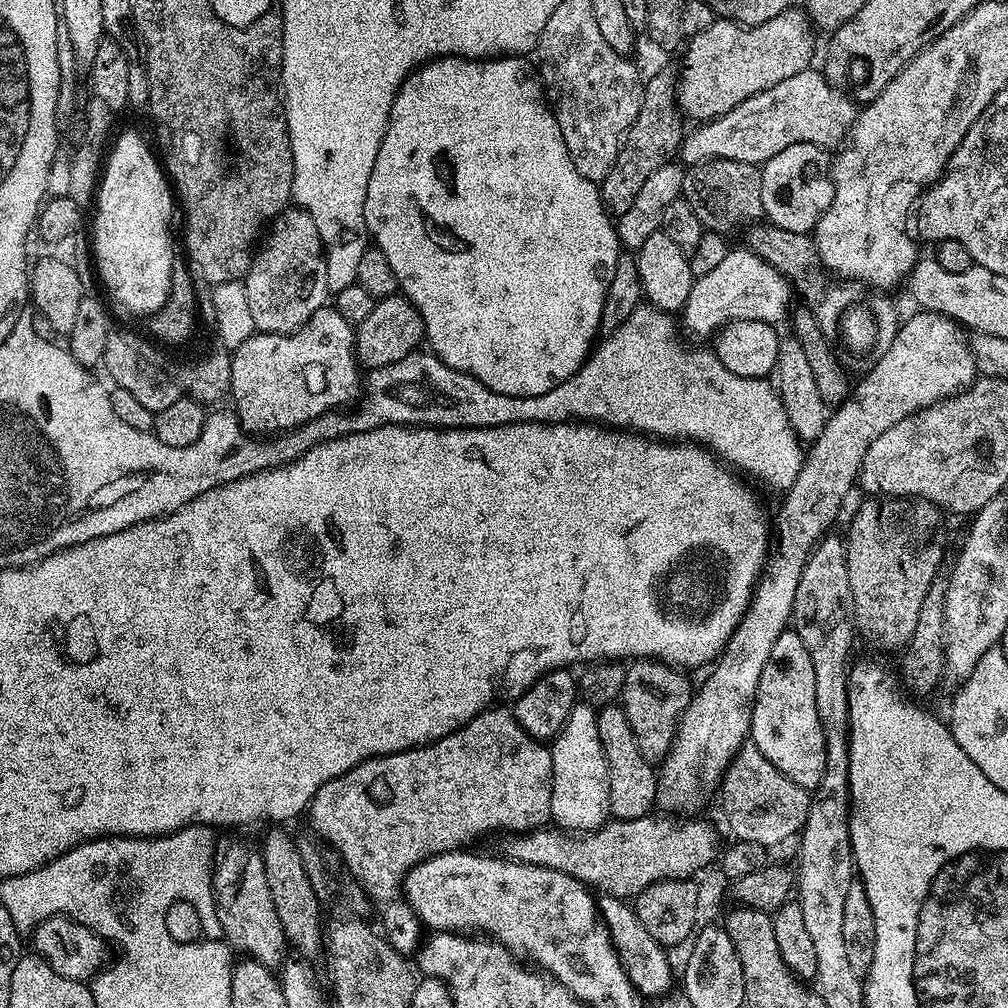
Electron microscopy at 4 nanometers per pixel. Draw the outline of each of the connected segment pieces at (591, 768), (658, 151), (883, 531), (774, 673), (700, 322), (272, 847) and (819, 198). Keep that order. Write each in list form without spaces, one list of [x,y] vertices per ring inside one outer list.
[[[577,702],[570,710],[570,718],[551,741],[552,793],[550,794],[551,823],[565,832],[587,834],[601,828],[609,819],[608,763],[598,738],[597,709],[585,702]]]
[[[675,71],[656,72],[652,77],[647,77],[640,97],[638,118],[624,135],[624,143],[620,145],[620,153],[606,178],[599,185],[600,197],[604,200],[604,207],[609,213],[619,214],[630,210],[638,190],[643,184],[666,163],[669,163],[679,153],[680,144],[686,135],[685,121],[676,103],[676,85],[678,76]]]
[[[904,498],[892,502],[889,508],[880,508],[875,499],[865,499],[865,504],[856,512],[852,525],[846,531],[846,547],[848,550],[848,573],[850,574],[850,590],[852,591],[852,607],[854,624],[872,640],[877,640],[884,648],[903,649],[910,642],[910,634],[914,634],[914,626],[918,626],[918,613],[922,611],[922,602],[930,590],[930,586],[938,579],[936,572],[940,564],[936,556],[936,527],[940,524],[941,509],[931,500]]]
[[[791,630],[782,633],[778,642],[774,642],[774,650],[770,650],[770,658],[766,658],[752,707],[750,740],[786,774],[786,778],[790,778],[790,782],[809,790],[822,782],[822,770],[826,770],[826,742],[814,692],[814,666],[802,638]]]
[[[745,246],[746,248],[736,248],[733,247],[726,254],[726,258],[722,258],[722,263],[716,267],[715,270],[710,270],[710,274],[702,274],[701,276],[695,277],[692,289],[689,292],[689,296],[685,300],[685,304],[682,309],[682,316],[684,316],[684,324],[693,332],[696,336],[709,336],[709,338],[715,337],[719,333],[720,329],[724,327],[725,324],[733,324],[736,320],[761,320],[767,324],[773,326],[779,325],[779,320],[789,315],[790,307],[788,308],[788,303],[791,302],[792,296],[794,300],[794,289],[791,284],[789,284],[788,279],[782,275],[778,269],[774,267],[773,264],[768,264],[767,261],[762,259],[762,257],[756,255],[751,247]]]
[[[272,826],[264,836],[264,841],[258,844],[258,851],[264,869],[266,870],[266,882],[270,886],[270,895],[274,897],[274,910],[278,910],[278,918],[282,922],[284,939],[289,945],[297,948],[299,955],[304,958],[313,958],[312,956],[321,955],[322,949],[326,944],[326,924],[320,921],[320,912],[322,905],[320,899],[314,894],[314,886],[310,886],[310,878],[306,874],[306,866],[302,866],[302,854],[298,854],[296,849],[296,840],[288,832],[283,832],[283,827]]]
[[[813,144],[786,146],[762,165],[760,177],[764,216],[782,230],[811,233],[834,198],[832,160],[825,149]]]

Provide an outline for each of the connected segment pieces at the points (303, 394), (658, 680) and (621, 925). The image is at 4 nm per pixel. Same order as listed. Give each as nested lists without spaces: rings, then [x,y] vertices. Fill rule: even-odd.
[[[335,306],[319,308],[313,316],[300,325],[297,332],[279,336],[273,332],[256,332],[249,340],[237,346],[232,358],[231,399],[236,399],[234,410],[240,418],[240,424],[252,434],[284,434],[293,428],[301,428],[314,418],[327,412],[340,410],[343,404],[359,397],[362,392],[362,368],[356,359],[356,333],[354,325],[346,322],[338,314]]]
[[[635,659],[626,669],[619,703],[626,714],[626,722],[630,722],[630,730],[634,730],[634,738],[638,738],[638,750],[642,750],[642,758],[659,766],[664,763],[668,751],[672,749],[680,715],[688,709],[688,704],[692,701],[694,684],[684,677],[687,675],[681,669],[664,664],[661,660]]]
[[[601,895],[598,900],[600,919],[608,928],[612,945],[616,947],[616,956],[621,966],[626,970],[632,987],[645,998],[664,998],[672,988],[672,964],[668,961],[665,945],[654,942],[638,922],[638,914],[631,903],[619,900],[616,896]]]

